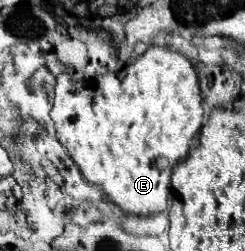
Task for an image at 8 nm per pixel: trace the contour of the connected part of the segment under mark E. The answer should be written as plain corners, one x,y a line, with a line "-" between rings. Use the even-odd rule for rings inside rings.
150,47
120,75
74,79
64,71
56,77
56,97
50,117
56,123
58,141
68,149
88,183
100,185
108,199
124,213
150,215
168,207
172,167
188,155
190,141
198,135
204,119
204,99
194,63
168,47

